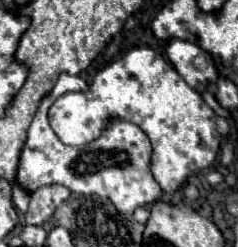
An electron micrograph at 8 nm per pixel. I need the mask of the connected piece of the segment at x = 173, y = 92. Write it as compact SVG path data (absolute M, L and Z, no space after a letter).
M136 47L136 49L128 51L122 59L118 59L118 61L110 63L108 67L104 67L102 71L98 71L98 75L94 77L88 91L66 93L60 99L56 99L48 111L48 119L50 119L54 133L66 145L90 143L92 139L96 139L96 135L100 135L100 131L106 127L108 119L114 115L136 123L148 135L148 139L152 143L150 171L164 193L174 193L186 181L188 175L208 169L218 157L220 135L216 131L214 111L204 103L200 93L192 91L192 87L188 87L184 83L184 79L180 79L180 75L176 75L176 69L172 67L172 63L168 63L160 53L152 51L150 47Z

